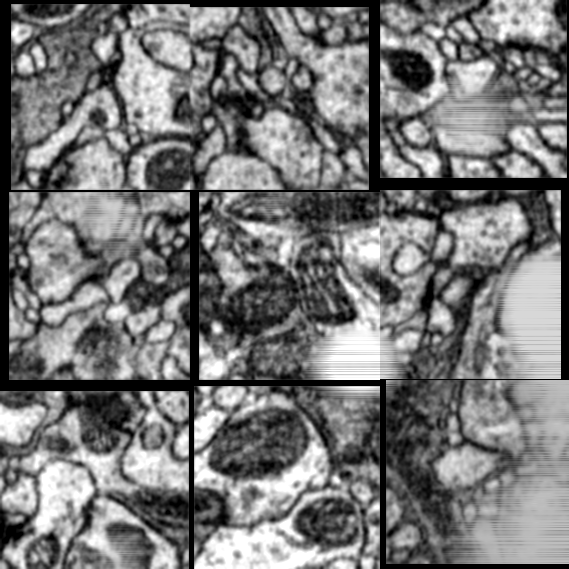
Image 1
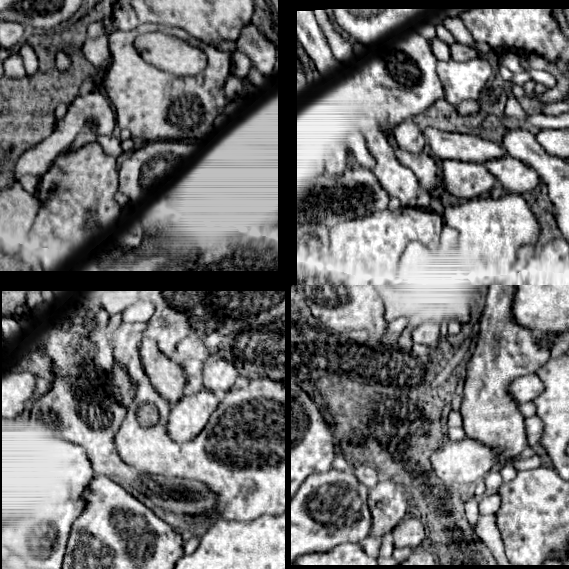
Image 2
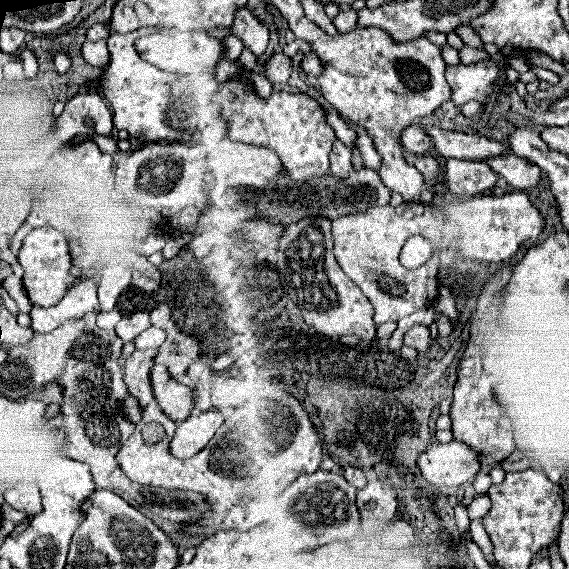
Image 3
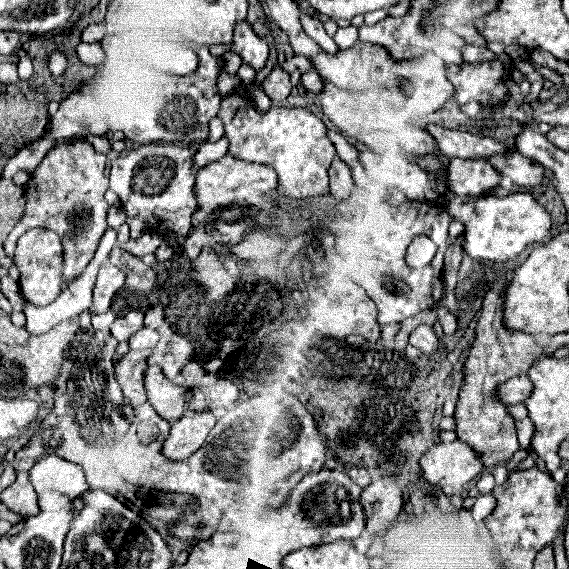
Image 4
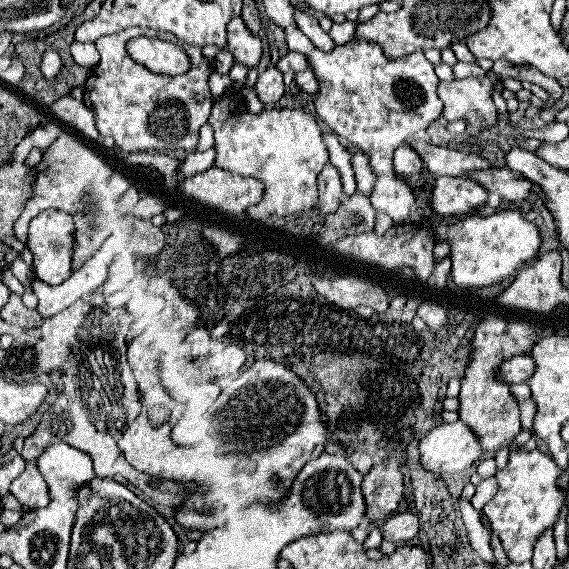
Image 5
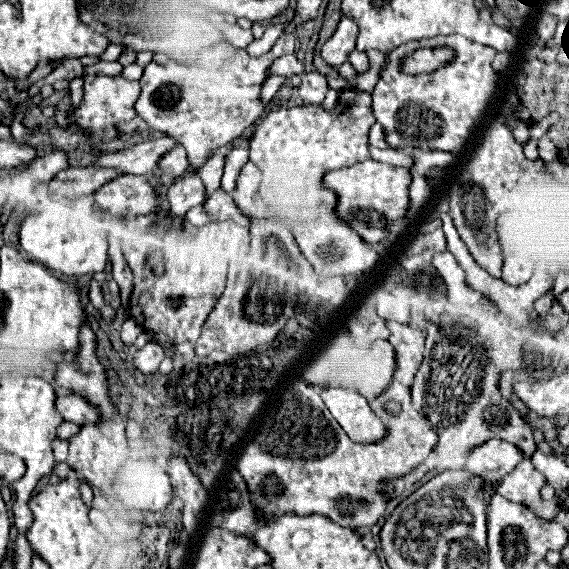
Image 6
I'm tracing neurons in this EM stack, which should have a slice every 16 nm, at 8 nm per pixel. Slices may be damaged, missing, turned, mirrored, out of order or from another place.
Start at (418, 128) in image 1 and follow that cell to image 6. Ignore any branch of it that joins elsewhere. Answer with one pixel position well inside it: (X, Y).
(174, 164)

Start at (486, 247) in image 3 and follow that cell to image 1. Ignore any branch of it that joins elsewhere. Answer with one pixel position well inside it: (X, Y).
(485, 232)

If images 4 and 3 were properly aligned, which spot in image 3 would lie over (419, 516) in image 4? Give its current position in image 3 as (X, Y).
(414, 516)

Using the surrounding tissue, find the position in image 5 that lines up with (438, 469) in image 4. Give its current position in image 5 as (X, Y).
(440, 453)

